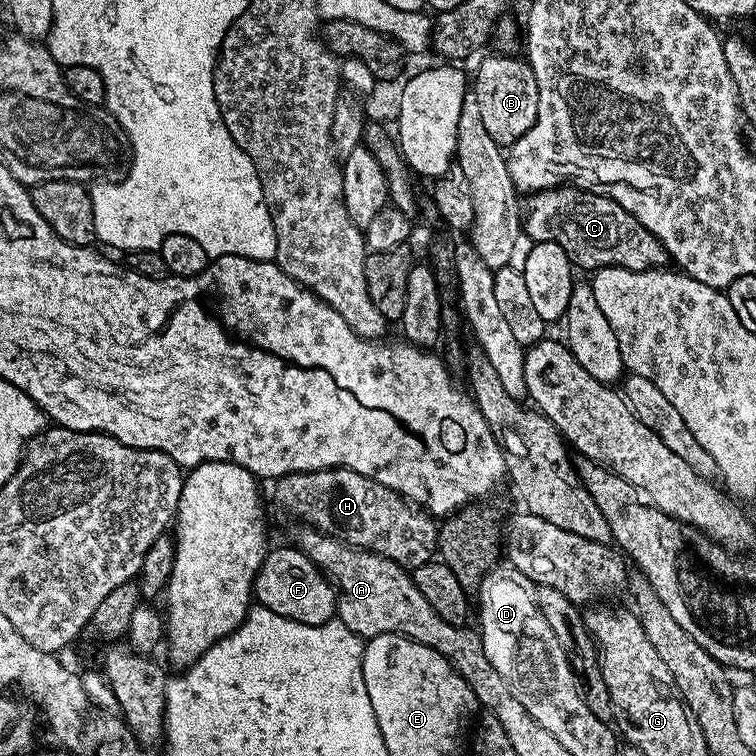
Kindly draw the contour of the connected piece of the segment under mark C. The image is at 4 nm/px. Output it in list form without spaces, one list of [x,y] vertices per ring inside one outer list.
[[[571,186],[531,193],[522,204],[522,232],[535,242],[558,242],[577,269],[629,268],[631,272],[645,272],[648,268],[663,269],[670,260],[658,237],[618,202]]]

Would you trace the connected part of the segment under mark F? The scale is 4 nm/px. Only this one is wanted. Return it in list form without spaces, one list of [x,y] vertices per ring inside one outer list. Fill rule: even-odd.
[[[289,546],[289,548],[273,547],[268,555],[264,557],[262,566],[256,575],[254,600],[259,607],[269,608],[275,614],[280,614],[284,618],[294,619],[310,626],[318,626],[319,624],[326,623],[327,620],[331,620],[336,616],[336,589],[316,569],[314,562],[310,562],[308,555],[295,546]]]

